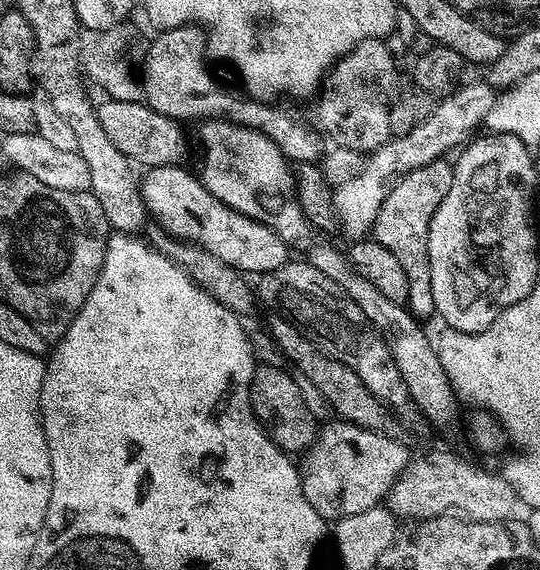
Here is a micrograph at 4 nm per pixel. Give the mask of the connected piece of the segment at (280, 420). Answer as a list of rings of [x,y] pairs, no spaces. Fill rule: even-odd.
[[[256,366],[251,382],[251,404],[255,419],[268,437],[285,452],[302,453],[315,441],[317,417],[309,413],[305,397],[301,397],[300,380],[283,367]],[[296,451],[296,452],[295,452]]]

